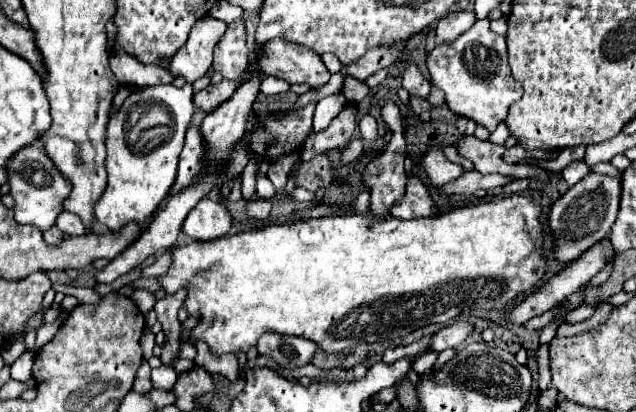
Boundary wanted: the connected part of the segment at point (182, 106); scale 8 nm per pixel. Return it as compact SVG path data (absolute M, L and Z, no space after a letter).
M191 83L181 89L175 85L153 85L125 99L121 109L109 119L105 133L105 167L109 177L95 207L95 219L99 223L111 231L119 231L131 221L145 225L151 219L175 183L179 153L193 113Z

